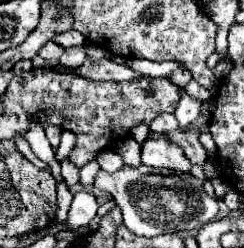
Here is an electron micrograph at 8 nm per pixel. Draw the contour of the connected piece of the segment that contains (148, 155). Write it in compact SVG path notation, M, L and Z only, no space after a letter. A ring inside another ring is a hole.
M149 132L147 140L141 144L141 162L153 168L169 168L189 172L191 162L183 150L163 134Z

